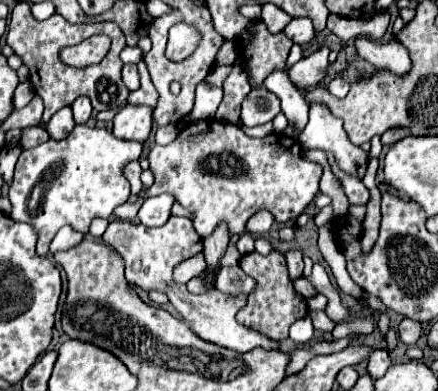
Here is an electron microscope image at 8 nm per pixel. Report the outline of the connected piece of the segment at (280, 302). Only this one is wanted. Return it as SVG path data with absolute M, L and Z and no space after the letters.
M273 249L269 255L259 255L259 253L249 253L243 255L239 261L239 267L251 275L257 281L255 293L251 293L247 307L243 307L237 313L237 321L249 329L255 329L271 339L285 339L289 333L291 323L301 319L307 313L307 303L303 301L301 295L293 291L293 285L287 275L287 265L285 265L285 255Z

